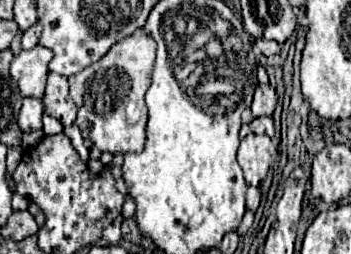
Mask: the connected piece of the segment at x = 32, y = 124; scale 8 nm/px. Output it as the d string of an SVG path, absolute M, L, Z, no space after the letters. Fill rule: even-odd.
M26 97L22 103L22 109L18 113L18 127L24 133L32 133L42 129L42 101L34 99L34 97Z

